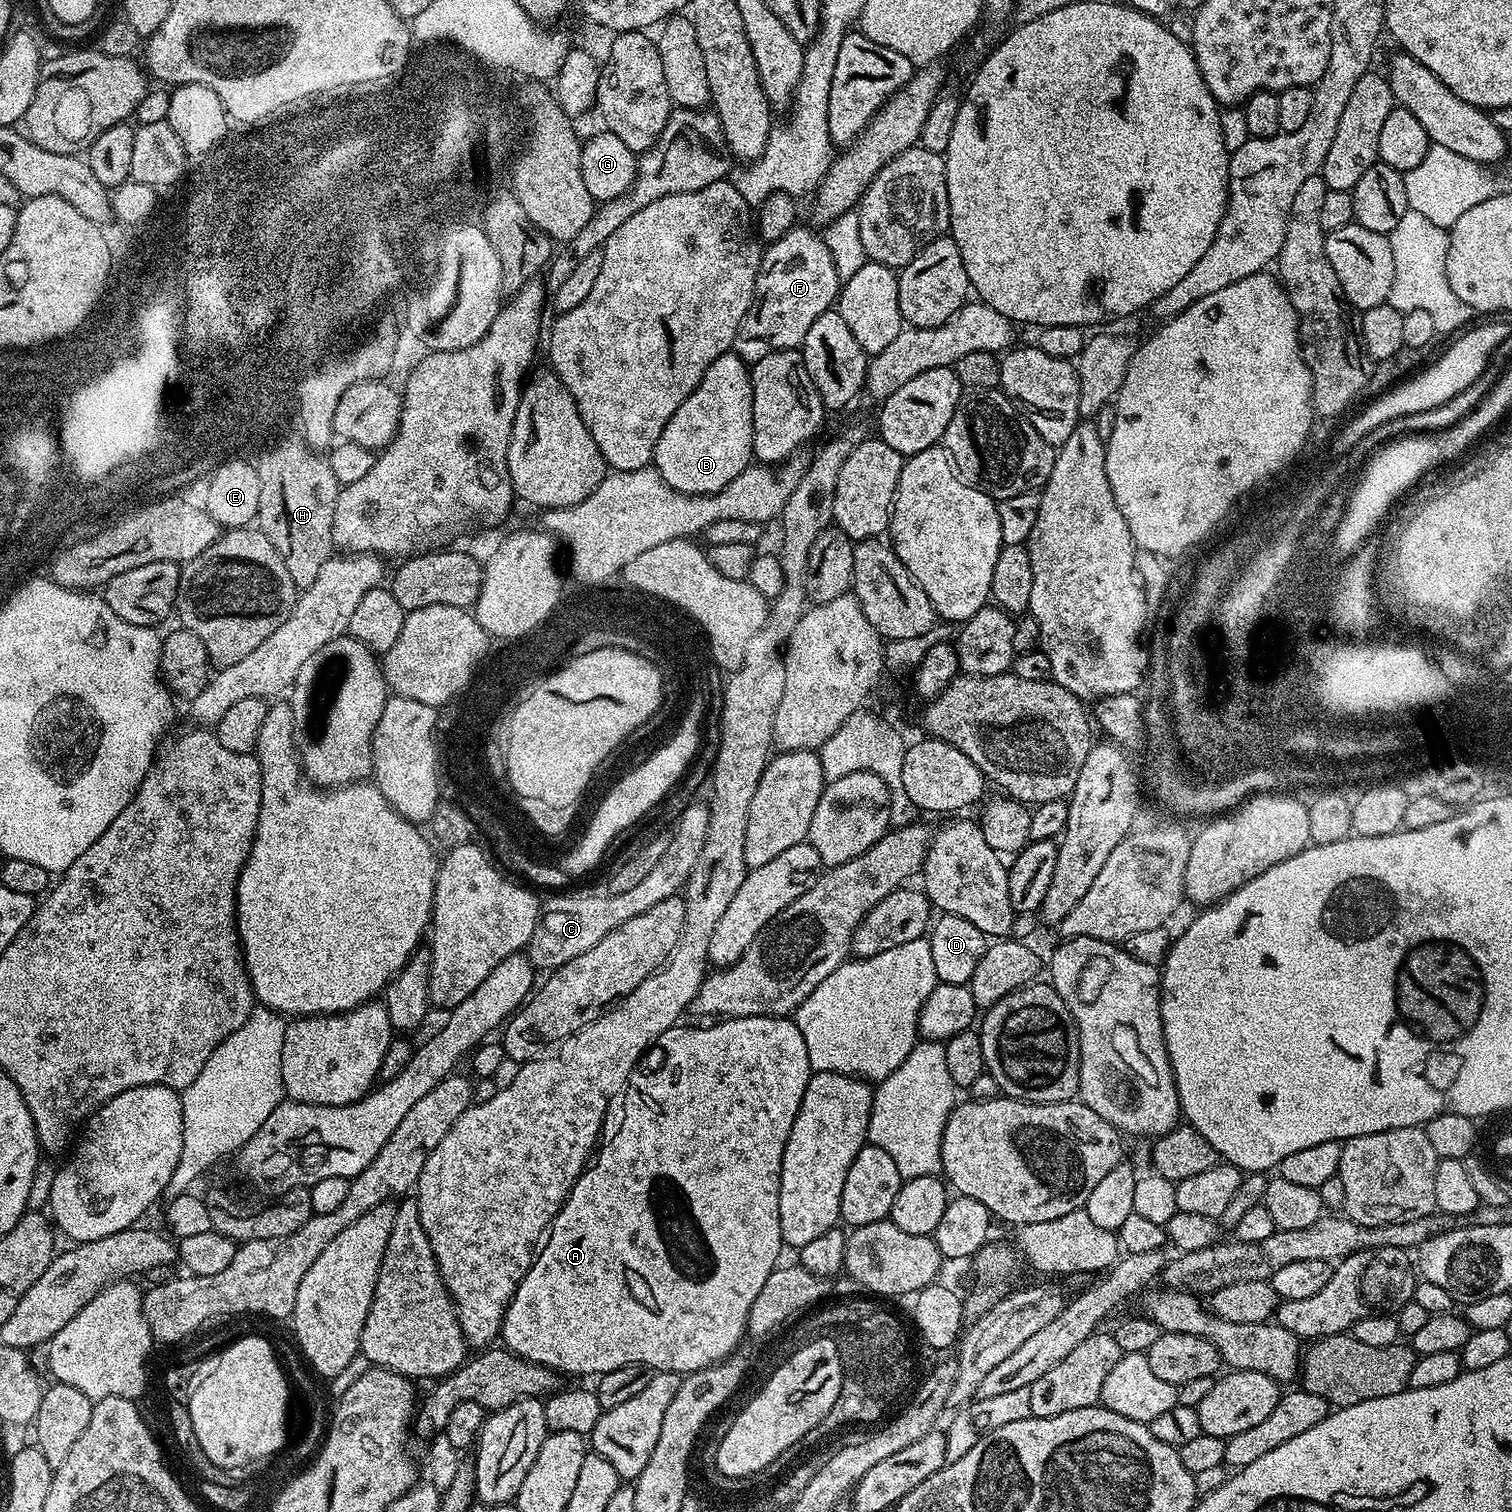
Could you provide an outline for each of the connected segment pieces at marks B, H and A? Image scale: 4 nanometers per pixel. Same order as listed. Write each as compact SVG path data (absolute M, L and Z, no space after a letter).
M729 350L723 352L702 374L702 382L674 410L674 414L666 422L662 430L662 438L658 438L658 446L652 455L652 464L657 474L674 490L685 492L691 496L709 496L730 486L742 470L753 463L752 454L752 373L743 358Z
M284 442L276 448L276 456L261 455L258 467L262 498L258 506L258 527L266 534L266 538L270 538L286 562L286 570L290 570L290 578L294 578L297 589L303 590L310 586L310 582L314 582L314 578L318 578L318 570L322 570L322 566L326 566L326 562L334 555L334 510L342 486L338 478L334 478L334 470L328 459L303 443L300 444Z
M733 1016L709 1024L712 1024L709 1028L683 1028L683 1026L677 1026L666 1030L654 1041L652 1047L641 1056L639 1064L632 1069L628 1076L628 1083L622 1093L624 1117L621 1118L620 1125L616 1128L616 1133L608 1141L605 1139L599 1145L594 1159L585 1167L584 1171L580 1173L580 1176L574 1182L574 1186L564 1199L564 1204L560 1208L559 1214L552 1220L552 1226L546 1233L546 1239L543 1241L542 1247L535 1253L530 1270L522 1278L522 1282L506 1310L504 1324L500 1327L500 1336L502 1337L503 1347L516 1356L520 1356L524 1360L529 1360L535 1364L546 1366L557 1374L569 1372L572 1376L598 1378L604 1372L618 1370L618 1366L626 1366L627 1364L645 1364L647 1368L651 1368L656 1372L687 1374L729 1359L735 1353L732 1351L739 1346L740 1339L746 1336L750 1306L754 1306L754 1298L758 1298L758 1293L762 1290L762 1285L765 1284L766 1278L770 1278L772 1271L781 1263L780 1248L782 1249L784 1239L782 1238L780 1219L778 1218L778 1198L780 1197L782 1154L786 1150L786 1142L790 1138L790 1130L794 1126L794 1118L798 1118L798 1106L802 1106L802 1094L806 1094L806 1086L814 1073L810 1066L810 1054L806 1054L806 1042L802 1042L802 1030L798 1030L795 1019L782 1016Z

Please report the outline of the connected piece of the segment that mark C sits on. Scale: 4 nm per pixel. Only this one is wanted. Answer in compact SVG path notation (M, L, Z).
M688 804L684 811L675 817L674 824L676 829L668 836L668 845L662 858L658 858L658 863L650 869L650 874L646 874L646 878L642 878L642 882L637 882L632 889L613 896L580 892L577 896L552 896L548 901L543 901L540 920L526 949L533 968L560 968L570 962L570 958L586 954L590 946L602 942L602 938L606 938L610 930L622 926L622 922L630 922L630 918L646 914L650 906L658 906L658 902L677 895L683 889L684 883L690 878L690 870L694 870L694 862L698 862L698 854L702 854L702 842L706 842L706 830L710 826L708 804Z

